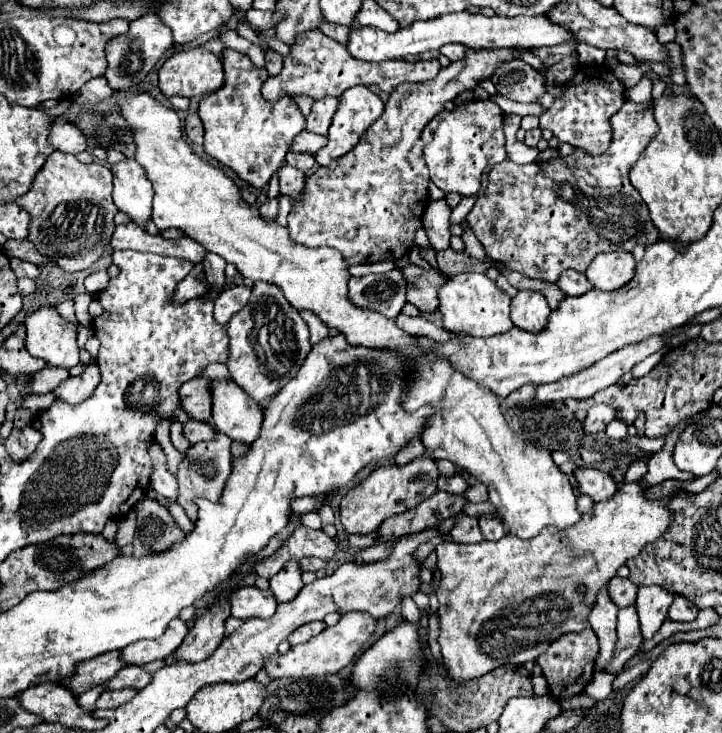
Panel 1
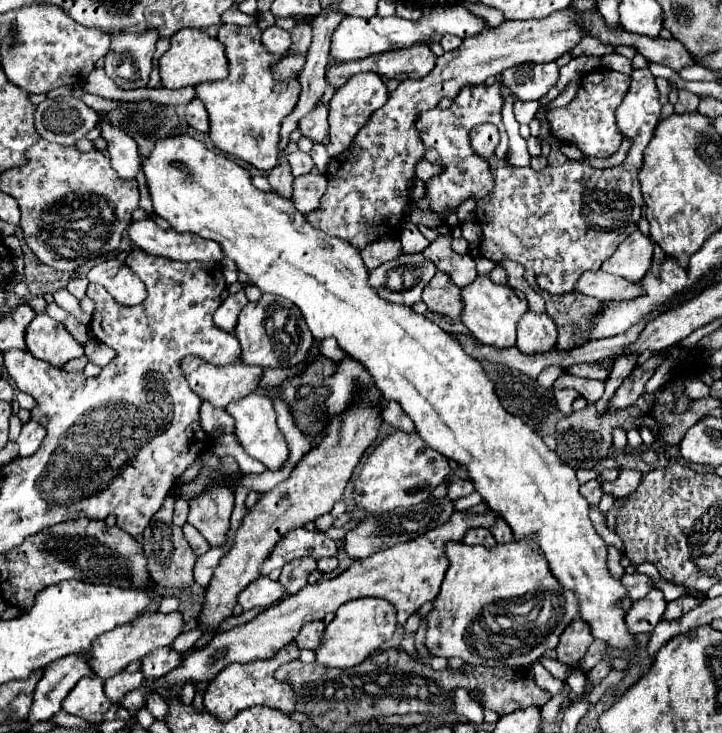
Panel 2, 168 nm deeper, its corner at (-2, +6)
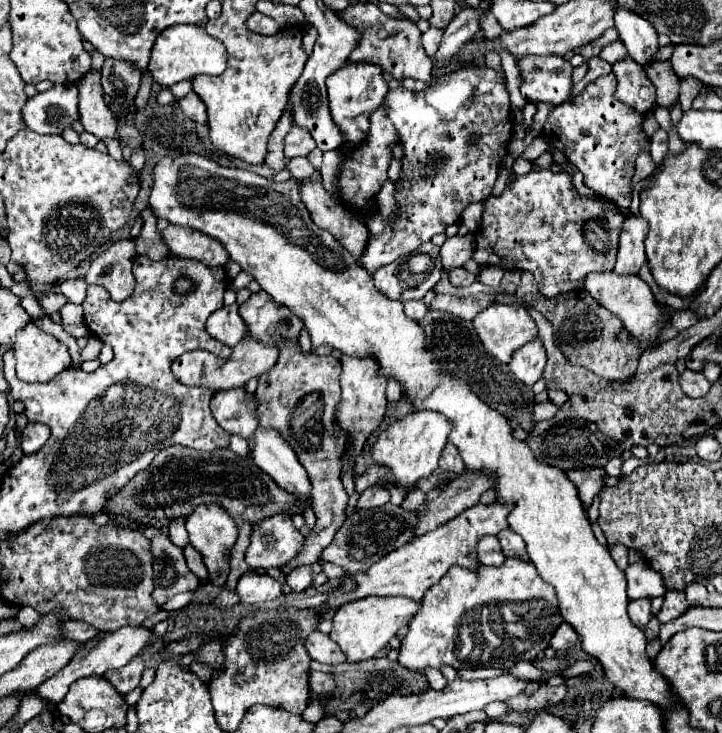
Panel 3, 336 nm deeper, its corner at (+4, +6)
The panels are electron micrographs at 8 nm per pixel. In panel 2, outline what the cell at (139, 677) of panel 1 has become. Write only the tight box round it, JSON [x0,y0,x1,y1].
[140,649,180,677]

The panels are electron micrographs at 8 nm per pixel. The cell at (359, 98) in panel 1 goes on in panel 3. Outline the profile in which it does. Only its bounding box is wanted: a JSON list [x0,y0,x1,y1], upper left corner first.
[328,63,388,143]

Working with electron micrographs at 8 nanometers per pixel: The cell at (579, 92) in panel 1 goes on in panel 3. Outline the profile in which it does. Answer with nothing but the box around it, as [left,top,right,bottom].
[542,73,650,207]

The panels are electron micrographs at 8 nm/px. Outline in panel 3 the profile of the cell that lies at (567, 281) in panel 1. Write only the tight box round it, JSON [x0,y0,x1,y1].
[584,271,670,349]

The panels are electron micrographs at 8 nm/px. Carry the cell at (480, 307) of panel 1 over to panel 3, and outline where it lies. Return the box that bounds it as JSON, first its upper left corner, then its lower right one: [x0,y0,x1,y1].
[472,305,538,365]

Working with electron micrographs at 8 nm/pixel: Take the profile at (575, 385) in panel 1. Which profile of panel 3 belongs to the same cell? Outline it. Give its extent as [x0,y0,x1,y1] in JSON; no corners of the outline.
[672,309,700,331]

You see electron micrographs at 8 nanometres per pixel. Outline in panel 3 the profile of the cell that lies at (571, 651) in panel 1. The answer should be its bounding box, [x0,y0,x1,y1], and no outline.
[550,623,578,653]

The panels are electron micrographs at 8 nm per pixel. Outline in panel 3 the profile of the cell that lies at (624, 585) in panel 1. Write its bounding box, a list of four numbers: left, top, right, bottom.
[626,563,666,599]

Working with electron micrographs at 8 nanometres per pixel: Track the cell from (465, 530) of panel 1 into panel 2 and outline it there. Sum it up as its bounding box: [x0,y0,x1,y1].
[464,527,496,547]

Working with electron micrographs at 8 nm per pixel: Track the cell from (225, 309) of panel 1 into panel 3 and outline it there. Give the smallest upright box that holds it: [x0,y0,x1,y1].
[206,303,248,347]

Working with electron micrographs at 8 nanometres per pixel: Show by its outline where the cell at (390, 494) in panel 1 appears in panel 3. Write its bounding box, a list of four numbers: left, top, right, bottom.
[374,411,452,489]

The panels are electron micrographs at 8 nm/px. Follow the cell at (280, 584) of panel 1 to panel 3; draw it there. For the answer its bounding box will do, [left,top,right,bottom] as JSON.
[286,563,322,591]

